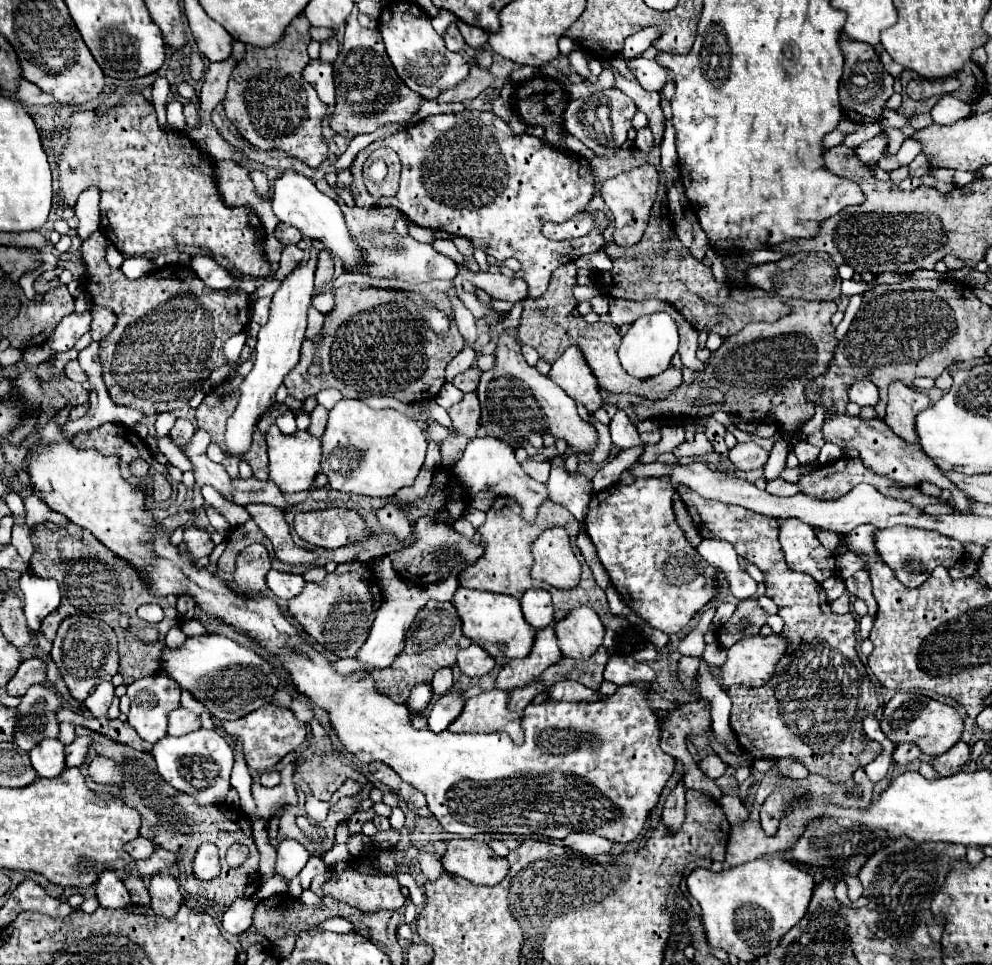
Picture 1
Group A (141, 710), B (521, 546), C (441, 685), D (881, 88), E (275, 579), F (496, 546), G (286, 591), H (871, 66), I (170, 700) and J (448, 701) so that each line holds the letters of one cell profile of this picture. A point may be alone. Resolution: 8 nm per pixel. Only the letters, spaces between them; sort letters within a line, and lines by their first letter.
A I
B F
C
D H
E G
J

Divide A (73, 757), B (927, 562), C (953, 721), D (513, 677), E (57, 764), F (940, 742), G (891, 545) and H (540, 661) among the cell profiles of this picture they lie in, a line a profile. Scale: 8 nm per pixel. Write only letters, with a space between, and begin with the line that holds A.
A
B G
C F
D H
E

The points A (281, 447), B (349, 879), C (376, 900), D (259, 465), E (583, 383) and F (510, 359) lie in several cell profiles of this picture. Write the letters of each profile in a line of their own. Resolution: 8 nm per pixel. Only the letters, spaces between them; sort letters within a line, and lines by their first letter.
A
B C
D
E
F

